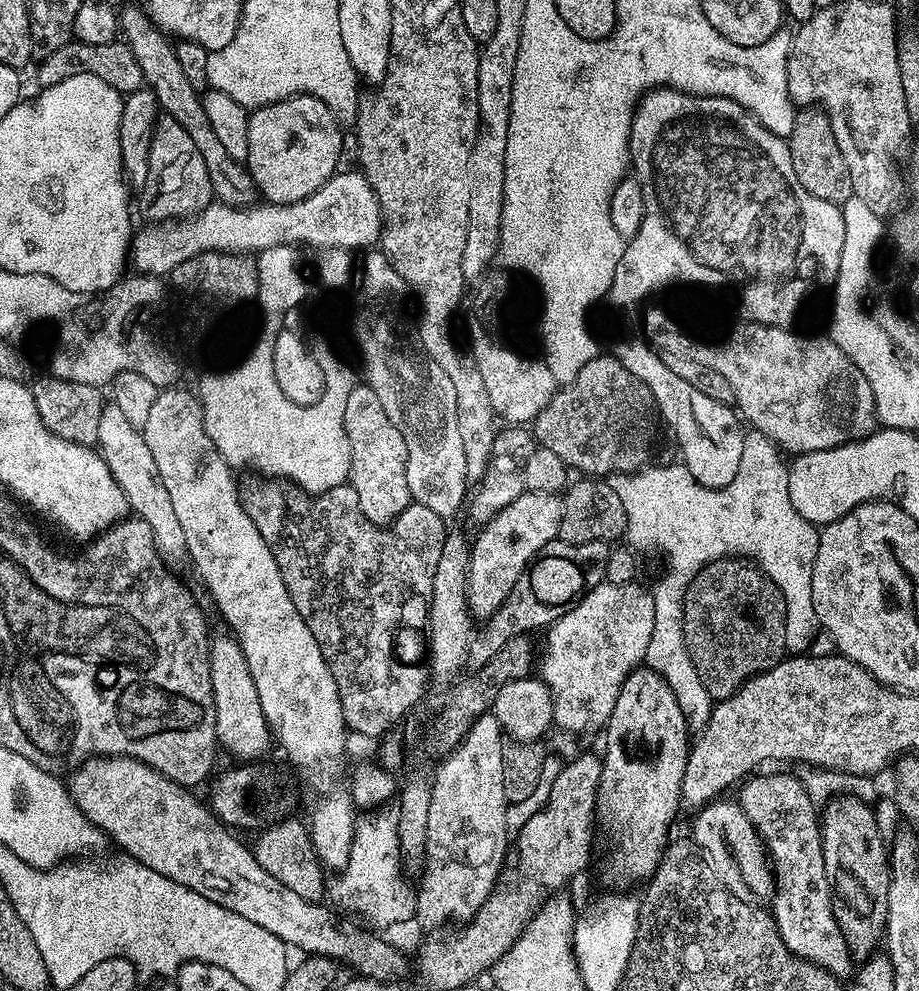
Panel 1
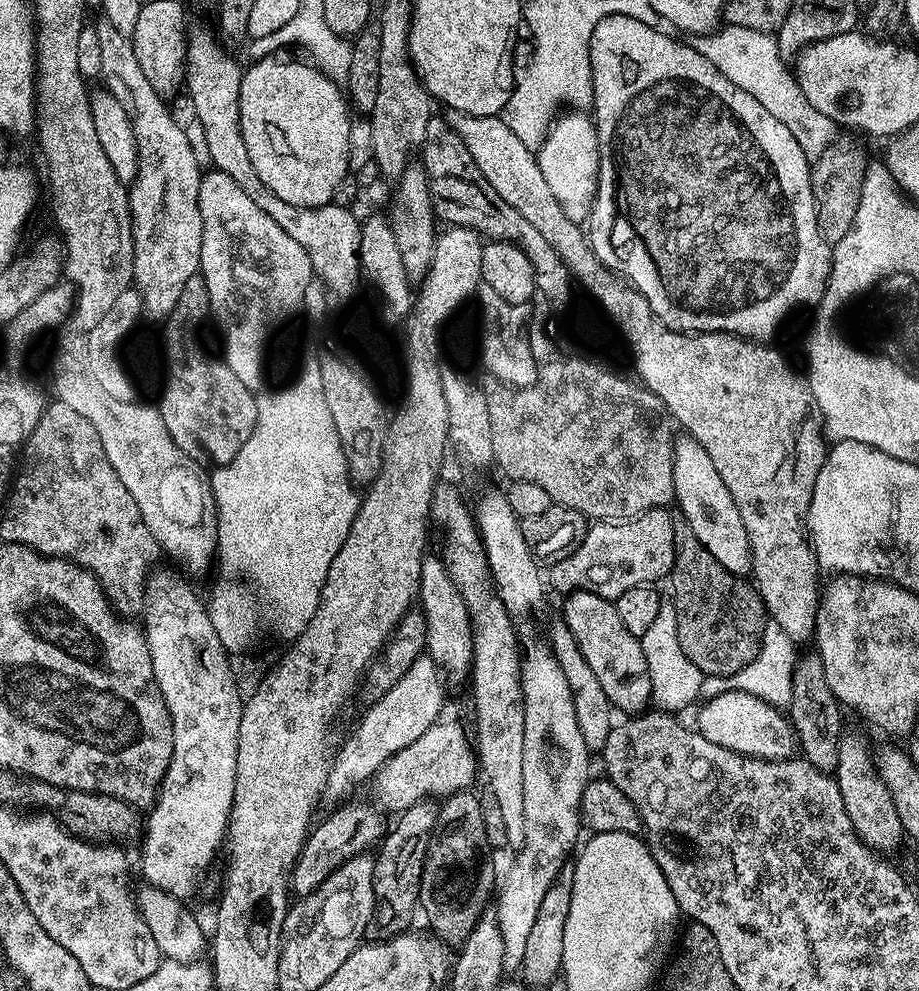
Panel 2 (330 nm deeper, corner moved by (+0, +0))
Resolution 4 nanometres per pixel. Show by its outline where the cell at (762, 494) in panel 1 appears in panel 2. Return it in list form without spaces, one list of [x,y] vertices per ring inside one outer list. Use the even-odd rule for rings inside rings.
[[[671,598],[660,601],[658,618],[654,618],[650,630],[638,637],[642,646],[642,654],[646,654],[646,666],[652,683],[651,703],[659,711],[680,714],[683,708],[695,705],[700,700],[699,686],[704,680],[704,673],[686,658],[682,651],[682,642],[678,642],[678,618],[676,617],[676,604]]]

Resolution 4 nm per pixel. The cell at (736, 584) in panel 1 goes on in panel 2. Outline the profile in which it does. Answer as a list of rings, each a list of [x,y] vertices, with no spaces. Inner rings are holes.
[[[673,515],[672,525],[676,553],[670,573],[670,598],[676,604],[678,642],[682,642],[686,658],[705,676],[738,674],[764,648],[762,634],[766,613],[762,598],[755,583],[730,574],[730,570],[698,542],[698,534],[694,534],[684,516]]]

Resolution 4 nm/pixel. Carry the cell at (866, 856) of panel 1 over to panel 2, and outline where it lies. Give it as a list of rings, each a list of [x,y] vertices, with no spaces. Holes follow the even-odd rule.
[[[809,650],[805,656],[801,655],[793,666],[793,692],[792,700],[786,707],[786,715],[792,721],[792,731],[796,733],[798,748],[803,759],[812,763],[814,767],[829,774],[835,773],[838,766],[838,750],[840,749],[840,737],[846,731],[844,720],[840,717],[842,705],[836,699],[835,694],[830,690],[830,682],[826,682],[826,670],[822,666],[822,658],[812,650]]]

